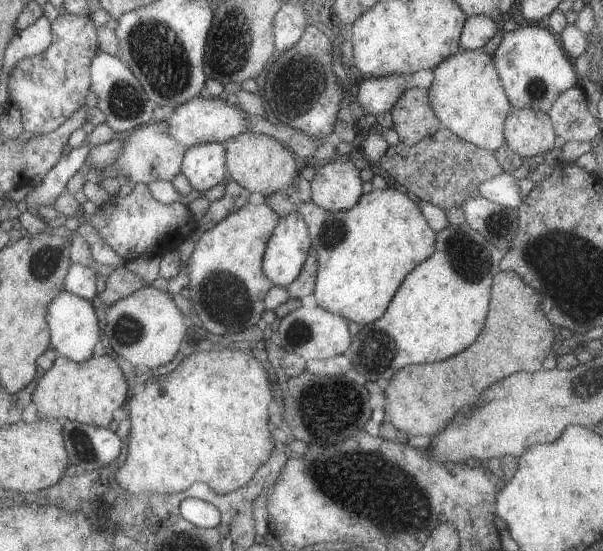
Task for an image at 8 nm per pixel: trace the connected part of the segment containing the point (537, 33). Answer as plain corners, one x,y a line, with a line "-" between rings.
521,24
517,29
503,32
491,55
513,109
533,109
547,113
557,96
579,84
572,62
569,62
559,39
549,29
541,26

